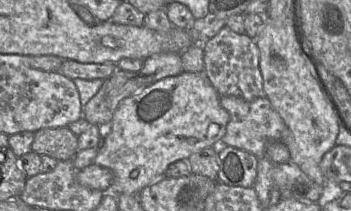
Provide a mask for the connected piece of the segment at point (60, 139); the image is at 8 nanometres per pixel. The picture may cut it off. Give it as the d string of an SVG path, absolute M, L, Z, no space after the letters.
M68 127L43 128L34 133L31 149L58 161L72 160L78 151L78 136Z

